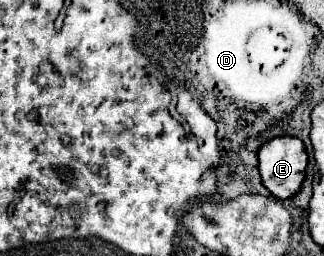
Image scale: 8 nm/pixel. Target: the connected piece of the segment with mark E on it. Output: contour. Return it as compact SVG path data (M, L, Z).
M276 136L258 150L258 170L262 184L280 200L298 194L308 156L300 138Z

